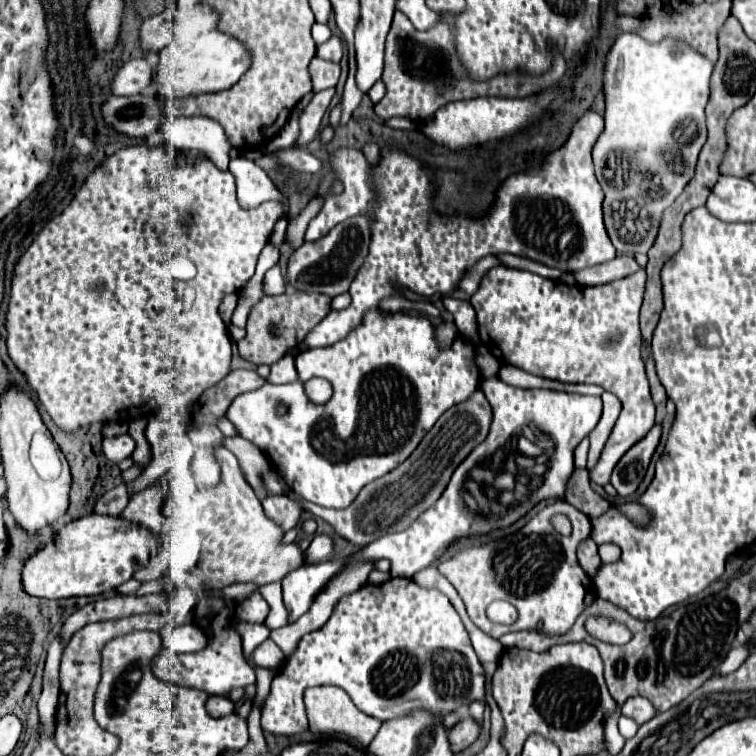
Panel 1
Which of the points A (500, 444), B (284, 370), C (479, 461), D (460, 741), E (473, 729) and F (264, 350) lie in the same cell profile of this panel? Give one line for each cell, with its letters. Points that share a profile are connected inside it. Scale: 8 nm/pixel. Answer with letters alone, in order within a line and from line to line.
A C
B
D E
F

